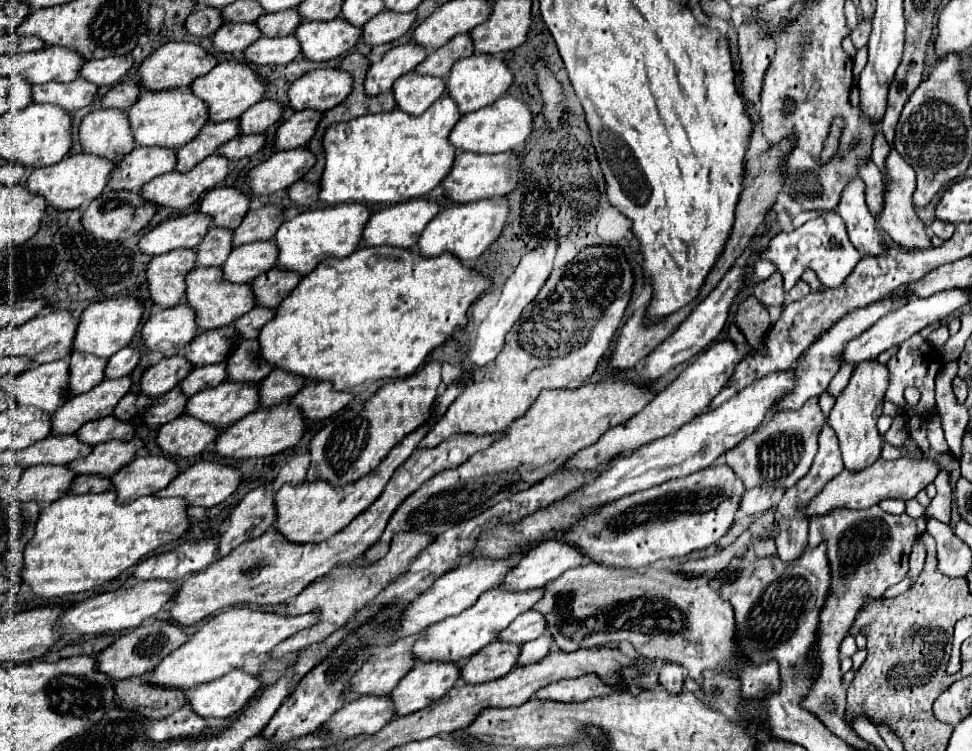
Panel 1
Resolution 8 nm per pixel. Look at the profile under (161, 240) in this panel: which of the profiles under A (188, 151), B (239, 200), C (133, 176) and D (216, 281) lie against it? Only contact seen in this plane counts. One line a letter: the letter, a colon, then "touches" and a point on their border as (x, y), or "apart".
A: apart
B: touches (205, 214)
C: apart
D: apart

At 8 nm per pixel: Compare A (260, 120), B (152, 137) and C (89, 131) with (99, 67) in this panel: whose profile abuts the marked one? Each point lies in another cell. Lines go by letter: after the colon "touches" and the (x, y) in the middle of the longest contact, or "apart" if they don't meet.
A: apart
B: apart
C: apart

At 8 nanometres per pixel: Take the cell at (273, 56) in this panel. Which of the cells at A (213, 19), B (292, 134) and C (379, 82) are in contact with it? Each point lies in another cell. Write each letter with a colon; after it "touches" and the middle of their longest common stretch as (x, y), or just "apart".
A: apart
B: apart
C: apart

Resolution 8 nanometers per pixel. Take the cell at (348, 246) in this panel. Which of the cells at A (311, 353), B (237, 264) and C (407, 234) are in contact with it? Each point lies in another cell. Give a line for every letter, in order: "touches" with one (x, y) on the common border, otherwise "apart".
A: touches (330, 257)
B: touches (276, 253)
C: touches (363, 228)

